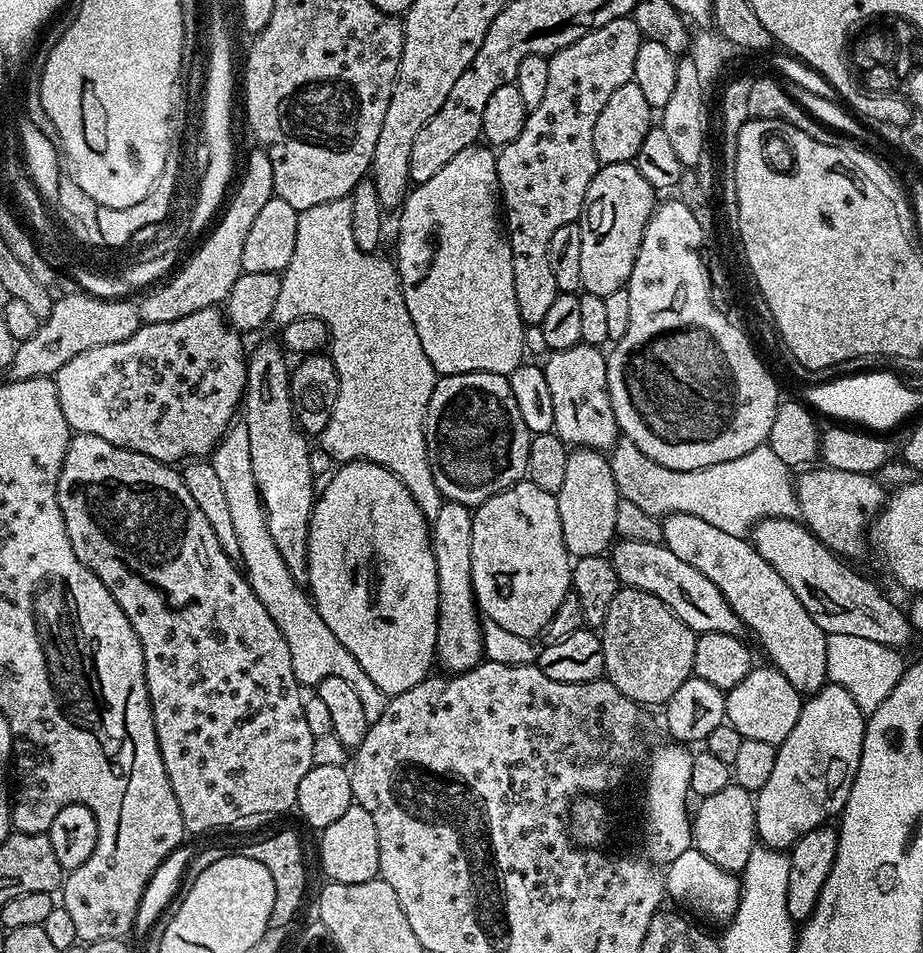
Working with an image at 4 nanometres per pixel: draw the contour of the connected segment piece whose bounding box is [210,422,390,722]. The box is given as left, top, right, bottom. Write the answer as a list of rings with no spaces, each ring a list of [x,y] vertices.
[[[243,422],[233,423],[225,432],[210,453],[210,463],[226,494],[231,524],[241,551],[239,563],[242,571],[248,577],[248,584],[254,590],[258,602],[266,606],[266,614],[274,618],[274,626],[282,630],[286,646],[290,646],[290,666],[294,666],[294,678],[302,686],[315,686],[322,682],[322,678],[331,676],[343,678],[345,682],[350,682],[350,686],[354,686],[368,721],[378,719],[386,710],[390,697],[374,686],[370,674],[358,666],[358,658],[354,658],[354,654],[350,654],[350,650],[346,650],[346,646],[334,638],[330,626],[322,622],[322,614],[318,614],[309,593],[294,578],[294,574],[290,574],[282,554],[278,552],[278,546],[274,544],[274,538],[270,536],[268,515],[264,513],[264,503],[260,501],[258,486],[254,482],[254,466],[250,466],[250,434]]]

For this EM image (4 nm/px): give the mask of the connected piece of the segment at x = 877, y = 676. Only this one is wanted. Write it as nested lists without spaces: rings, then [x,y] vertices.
[[[834,634],[826,642],[826,670],[831,683],[842,686],[858,702],[864,713],[871,714],[886,702],[890,690],[898,686],[906,667],[906,660],[897,649],[882,642],[869,642],[866,638],[854,638],[850,634]]]

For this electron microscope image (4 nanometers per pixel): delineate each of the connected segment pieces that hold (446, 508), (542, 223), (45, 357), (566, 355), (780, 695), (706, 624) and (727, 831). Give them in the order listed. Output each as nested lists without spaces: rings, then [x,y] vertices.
[[[444,500],[438,518],[430,521],[432,553],[438,570],[440,617],[436,623],[436,660],[448,674],[468,672],[481,663],[484,653],[482,613],[476,606],[470,566],[470,542],[474,542],[473,509],[467,504]]]
[[[623,16],[606,22],[606,26],[598,30],[590,30],[578,38],[578,42],[547,57],[550,75],[546,78],[546,94],[542,102],[529,111],[526,126],[522,126],[522,134],[496,152],[500,183],[498,196],[502,201],[502,216],[506,221],[506,235],[514,262],[514,294],[518,298],[518,314],[525,325],[539,326],[550,311],[550,306],[554,306],[554,298],[558,293],[554,274],[548,265],[550,238],[554,238],[554,233],[562,226],[579,221],[580,213],[584,210],[586,190],[594,174],[602,167],[592,145],[594,122],[598,122],[602,106],[610,102],[610,94],[614,94],[618,86],[633,83],[634,58],[638,58],[641,43],[639,26],[632,16]]]
[[[77,290],[61,300],[53,300],[50,314],[43,317],[34,338],[17,343],[12,365],[6,370],[7,375],[14,380],[39,376],[52,378],[56,371],[66,366],[66,362],[70,362],[70,358],[74,358],[74,354],[130,338],[142,323],[139,307],[130,301],[128,298],[104,299],[91,296],[83,290]]]
[[[581,342],[566,350],[549,351],[547,355],[548,361],[543,361],[542,367],[546,382],[550,385],[550,398],[554,401],[556,435],[569,446],[611,450],[615,447],[621,430],[610,406],[605,353],[599,347]]]
[[[774,666],[767,667],[752,667],[746,678],[738,682],[738,686],[727,689],[724,697],[726,702],[724,715],[727,723],[732,724],[734,730],[738,730],[738,734],[744,739],[770,742],[779,746],[786,738],[786,734],[794,730],[794,722],[798,722],[802,694],[794,690],[794,686],[790,686],[790,682],[786,682],[784,675]]]
[[[620,538],[611,545],[610,559],[623,587],[637,588],[646,594],[654,594],[654,598],[666,602],[666,606],[670,606],[674,615],[686,622],[686,626],[693,632],[741,635],[742,625],[738,614],[734,614],[722,590],[718,590],[718,586],[714,586],[714,582],[710,582],[710,578],[706,578],[702,570],[694,570],[694,566],[682,562],[682,558],[677,558],[663,543],[651,544],[648,540]]]
[[[727,784],[716,794],[703,797],[695,805],[692,822],[692,843],[710,862],[727,872],[736,874],[743,869],[748,848],[757,839],[756,834],[756,801],[753,793],[747,792],[741,784]]]

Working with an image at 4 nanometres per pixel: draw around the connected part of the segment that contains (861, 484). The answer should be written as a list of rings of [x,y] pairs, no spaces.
[[[827,466],[816,467],[801,471],[801,476],[797,475],[794,480],[800,507],[799,519],[830,551],[844,558],[847,557],[847,552],[855,550],[856,540],[866,536],[864,516],[879,516],[886,499],[886,491],[884,492],[883,486],[876,481],[875,475],[854,474],[850,470]]]

